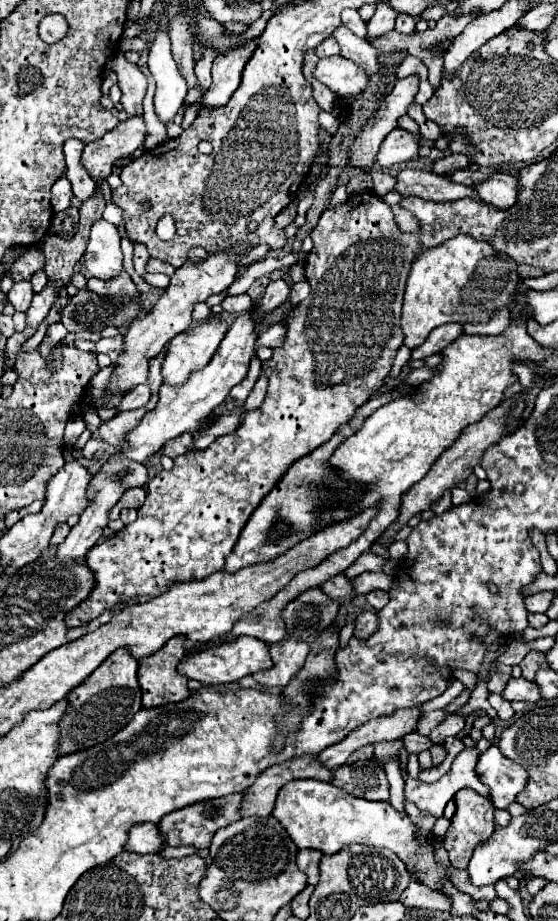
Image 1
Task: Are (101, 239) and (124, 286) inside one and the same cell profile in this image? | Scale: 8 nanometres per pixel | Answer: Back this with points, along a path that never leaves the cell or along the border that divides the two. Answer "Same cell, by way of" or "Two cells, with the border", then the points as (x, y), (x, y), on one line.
Two cells, with the border (88, 279), (113, 279), (113, 277), (118, 276), (118, 274), (120, 274), (120, 272), (123, 269)

